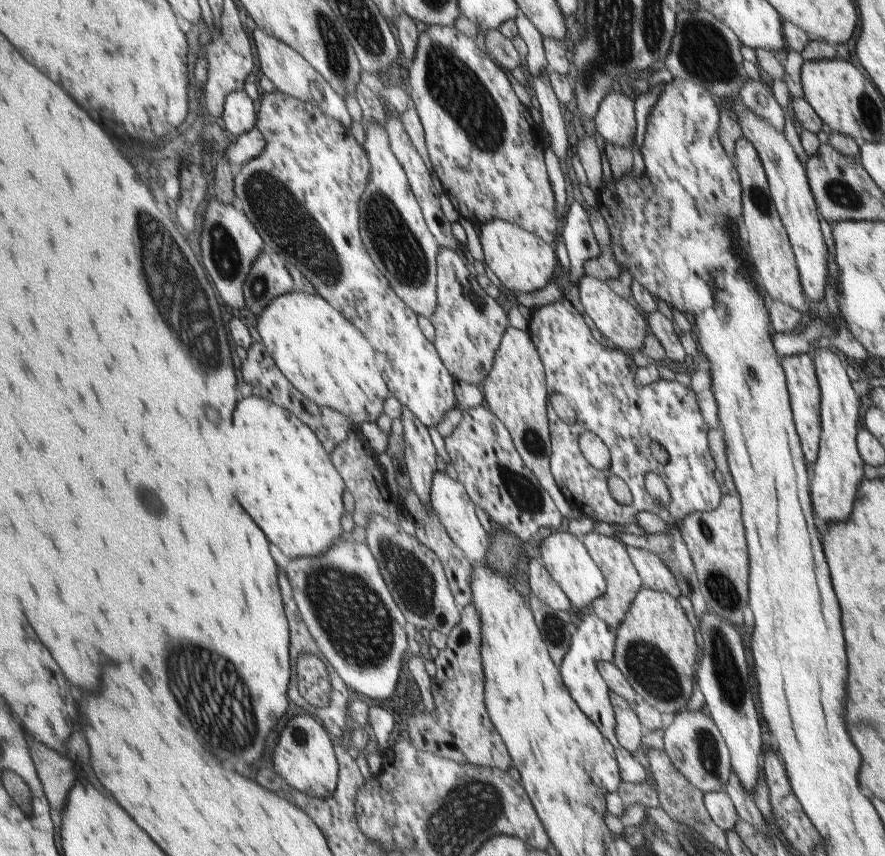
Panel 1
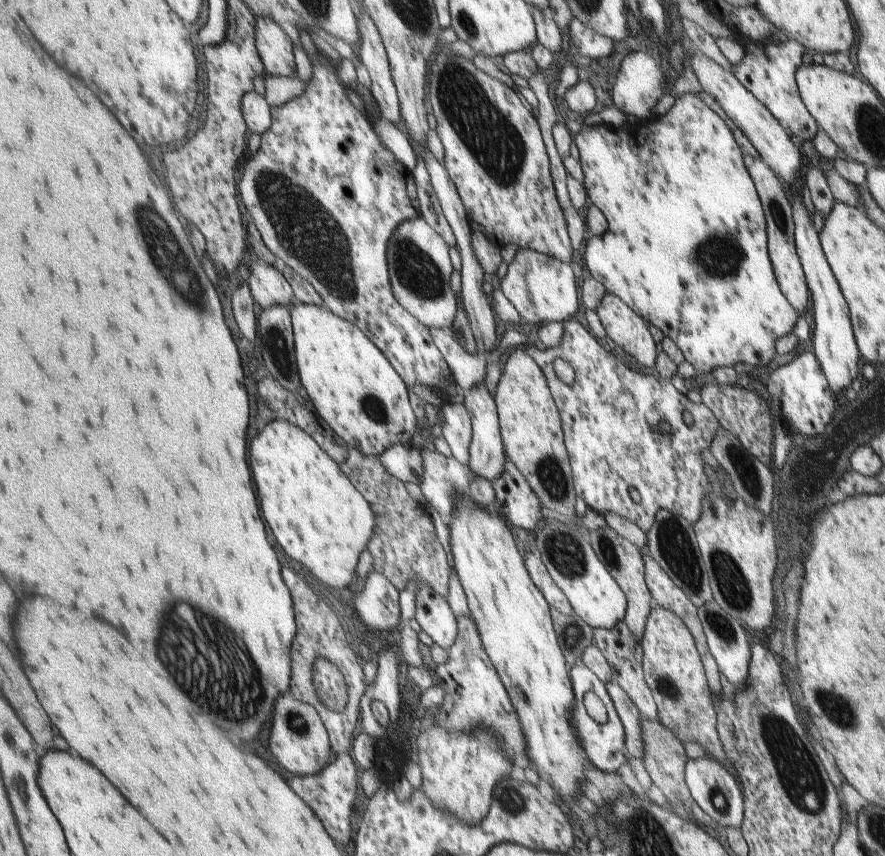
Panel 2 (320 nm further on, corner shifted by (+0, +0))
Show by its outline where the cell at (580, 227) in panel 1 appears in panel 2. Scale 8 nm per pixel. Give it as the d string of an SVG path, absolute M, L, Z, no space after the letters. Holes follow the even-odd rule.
M688 93L675 99L667 113L660 117L656 116L650 122L638 122L632 126L617 128L598 121L591 124L585 123L583 128L575 134L575 142L580 154L579 164L582 165L586 174L583 183L586 186L590 204L603 210L608 224L608 229L600 237L592 236L587 242L583 262L587 264L591 276L601 282L607 293L620 297L629 308L645 317L649 324L653 324L665 337L670 338L681 351L684 360L693 366L696 374L703 373L710 376L716 369L732 367L737 362L751 364L753 367L766 367L775 356L775 340L792 332L793 324L797 320L797 312L791 310L789 302L781 294L777 281L774 280L768 259L767 224L764 220L764 212L753 181L746 171L743 154L731 131L723 122L721 114L711 111L699 97Z

